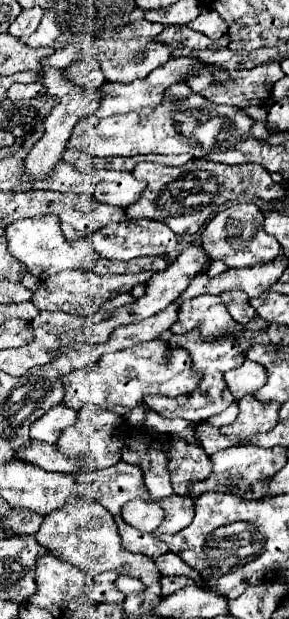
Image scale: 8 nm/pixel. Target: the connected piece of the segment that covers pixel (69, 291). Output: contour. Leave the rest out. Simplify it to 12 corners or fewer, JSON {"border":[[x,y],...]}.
{"border":[[69,269],[41,281],[39,311],[91,317],[151,275]]}

